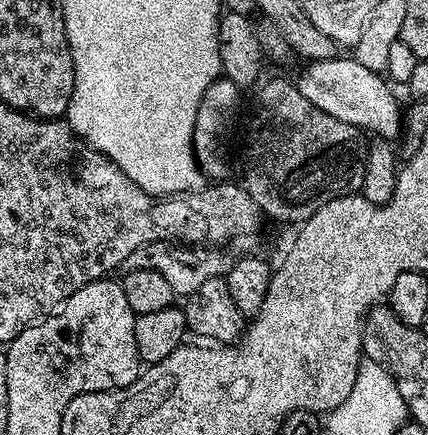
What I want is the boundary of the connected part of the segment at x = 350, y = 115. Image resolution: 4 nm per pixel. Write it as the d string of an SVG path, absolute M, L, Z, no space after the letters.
M341 59L310 60L304 65L301 77L295 80L303 98L307 98L311 106L319 106L323 114L339 118L339 122L347 122L366 133L373 132L369 134L376 134L382 140L396 141L396 136L398 139L403 132L403 108L397 105L396 98L389 93L390 85L357 60Z

